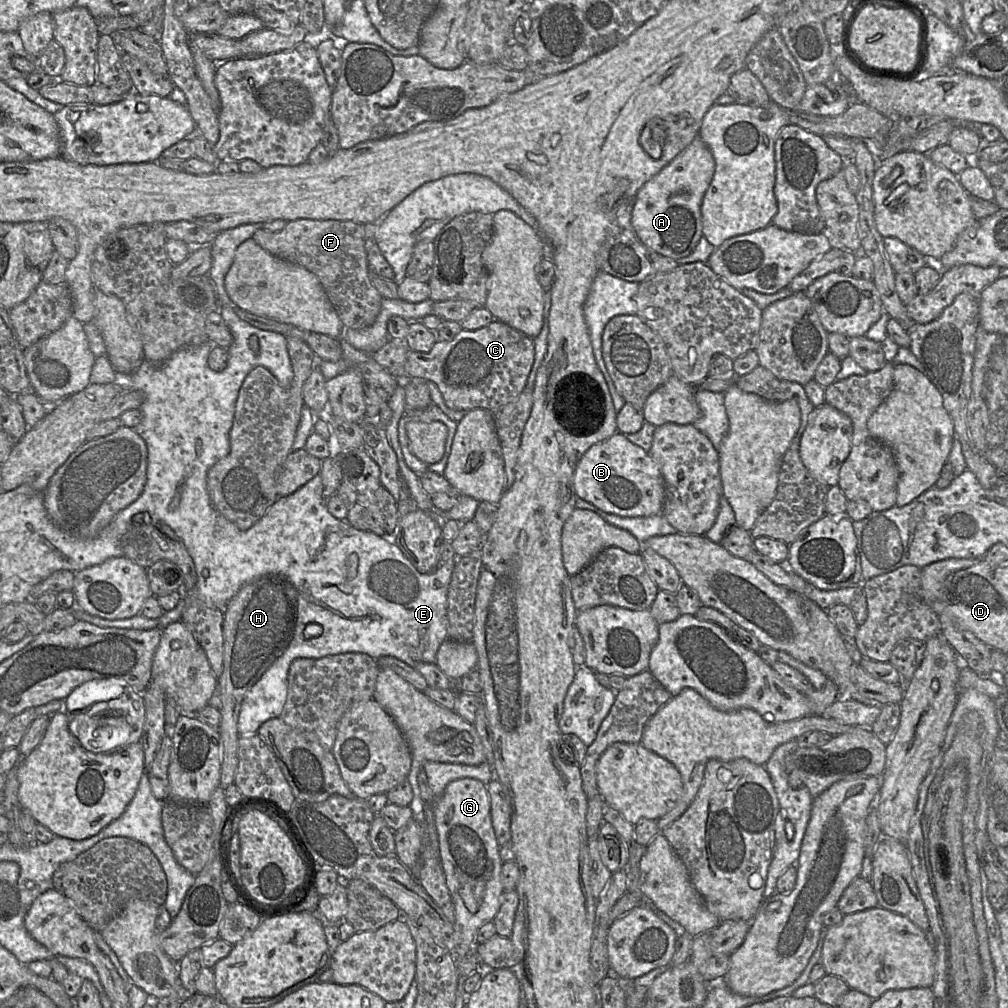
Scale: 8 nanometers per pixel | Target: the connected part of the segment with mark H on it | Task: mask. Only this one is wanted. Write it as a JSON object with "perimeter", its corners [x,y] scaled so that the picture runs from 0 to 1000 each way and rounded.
{"perimeter":[[[267,569],[243,579],[227,596],[224,602],[221,617],[221,667],[216,673],[217,689],[219,692],[217,726],[221,738],[218,781],[221,783],[232,777],[237,758],[237,736],[239,729],[236,723],[236,713],[240,696],[244,688],[286,644],[292,632],[292,624],[294,622],[295,598],[296,587],[292,580],[280,570]]]}

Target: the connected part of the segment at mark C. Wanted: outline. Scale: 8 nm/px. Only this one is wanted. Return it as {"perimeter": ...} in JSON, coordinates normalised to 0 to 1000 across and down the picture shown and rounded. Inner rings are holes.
{"perimeter":[[[495,317],[470,327],[457,327],[448,338],[434,337],[425,350],[406,348],[402,366],[407,375],[431,379],[449,407],[492,407],[521,385],[531,355],[530,336]]]}

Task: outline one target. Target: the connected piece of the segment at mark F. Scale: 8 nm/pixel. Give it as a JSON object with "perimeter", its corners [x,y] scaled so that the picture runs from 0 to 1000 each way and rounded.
{"perimeter":[[[297,217],[285,221],[277,230],[258,227],[252,237],[276,256],[296,262],[317,278],[342,326],[369,322],[378,307],[379,294],[366,275],[361,223],[351,219]]]}

